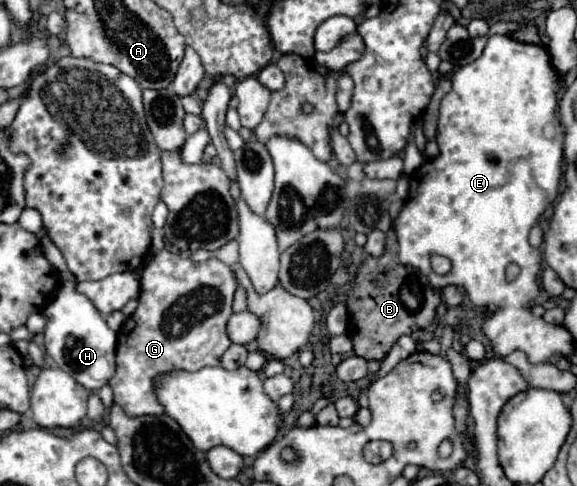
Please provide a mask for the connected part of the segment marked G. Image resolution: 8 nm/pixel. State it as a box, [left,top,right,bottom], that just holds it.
[108,250,236,418]

